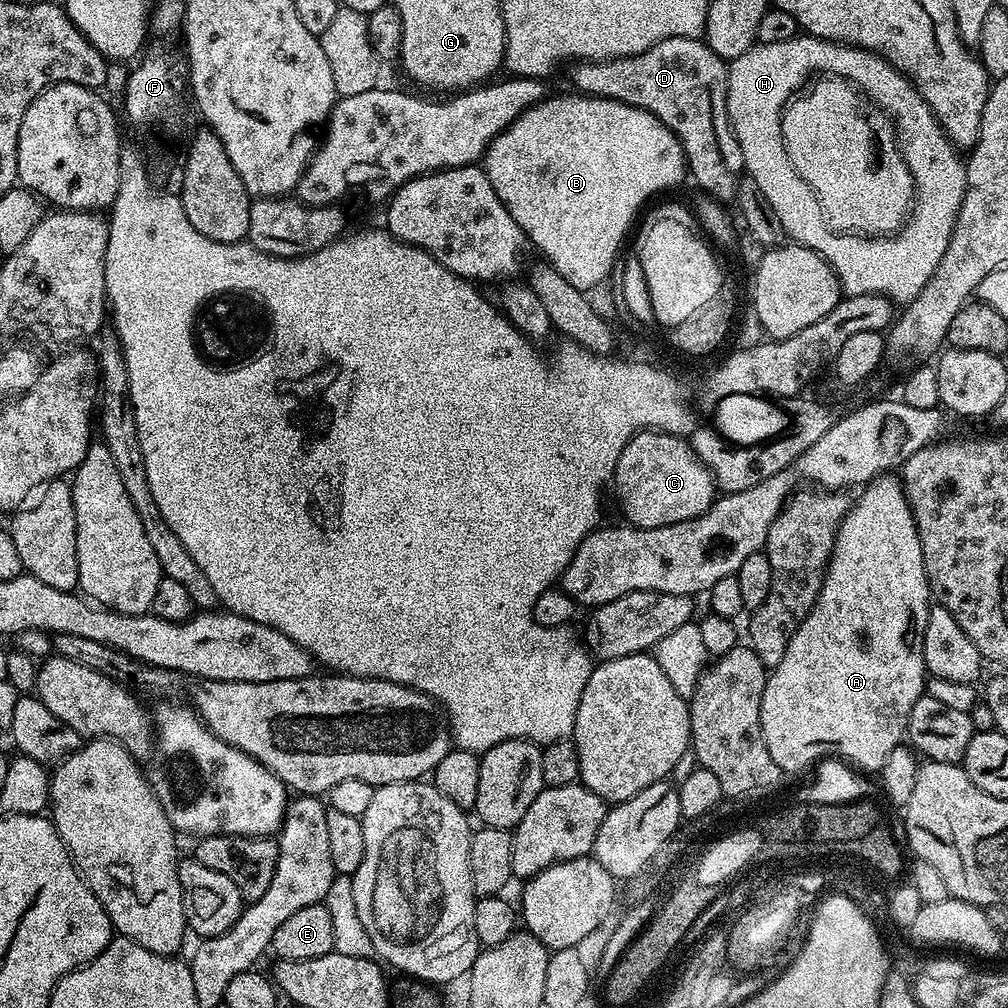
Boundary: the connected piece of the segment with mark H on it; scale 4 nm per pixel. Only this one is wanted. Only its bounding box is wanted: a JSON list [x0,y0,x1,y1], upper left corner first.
[728,34,966,306]

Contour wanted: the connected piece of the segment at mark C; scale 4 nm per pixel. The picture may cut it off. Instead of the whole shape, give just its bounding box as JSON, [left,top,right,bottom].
[615,431,718,528]

